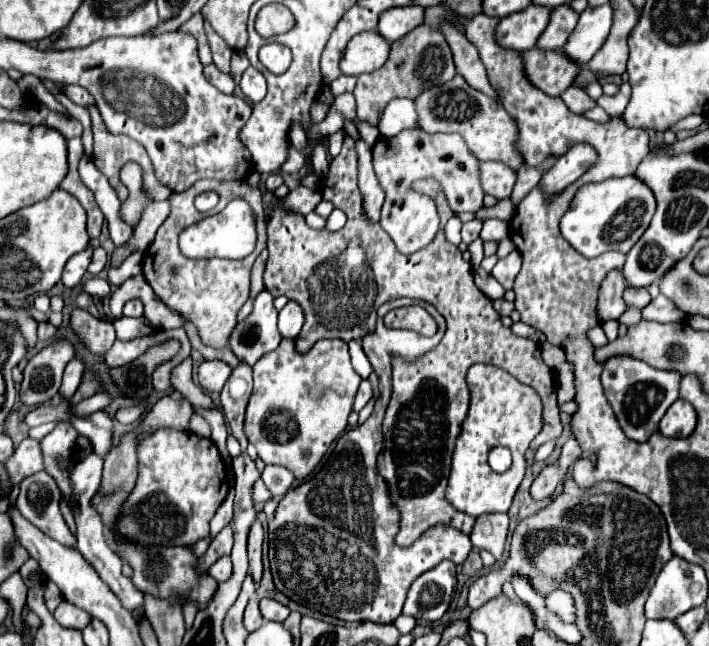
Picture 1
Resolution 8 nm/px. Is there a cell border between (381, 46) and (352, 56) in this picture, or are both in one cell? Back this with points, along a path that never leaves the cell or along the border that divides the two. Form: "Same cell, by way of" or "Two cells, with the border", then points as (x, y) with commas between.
Same cell, by way of (363, 56)

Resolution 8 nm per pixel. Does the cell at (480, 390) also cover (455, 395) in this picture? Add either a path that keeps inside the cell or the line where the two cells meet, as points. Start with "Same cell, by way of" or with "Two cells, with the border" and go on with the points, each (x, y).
Two cells, with the border (458, 435), (461, 432), (461, 425), (468, 411), (469, 394), (466, 374), (471, 366), (475, 364), (493, 364), (504, 369), (519, 381)

